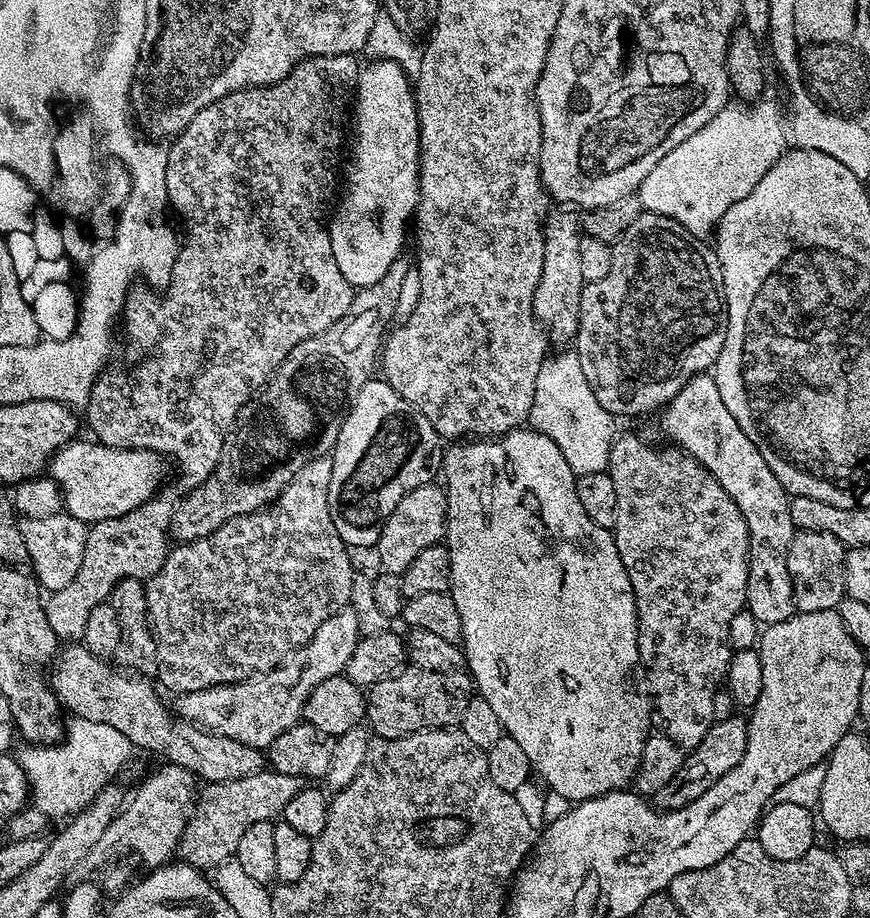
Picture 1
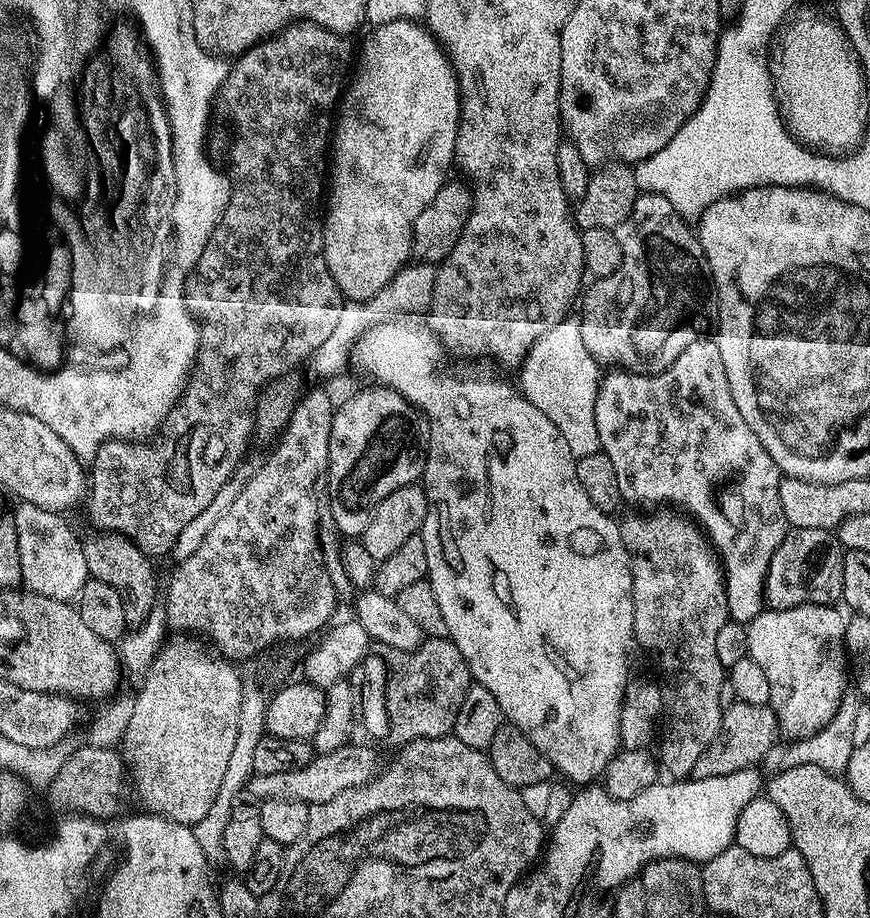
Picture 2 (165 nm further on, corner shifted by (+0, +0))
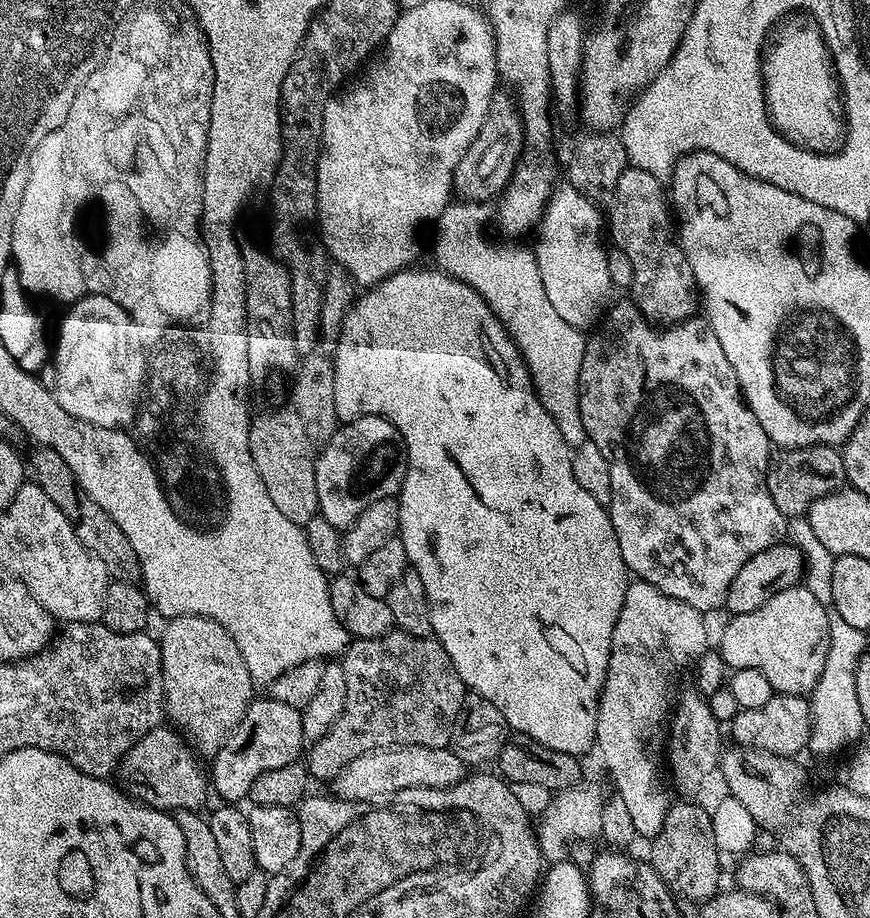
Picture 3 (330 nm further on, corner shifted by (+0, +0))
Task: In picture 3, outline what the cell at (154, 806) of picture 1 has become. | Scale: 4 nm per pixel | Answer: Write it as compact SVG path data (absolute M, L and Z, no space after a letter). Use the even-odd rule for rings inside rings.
M174 616L165 624L168 625L165 626L164 633L159 633L158 643L160 670L164 675L164 711L167 723L179 730L183 739L201 757L211 758L224 745L225 736L248 709L254 696L254 681L250 678L250 670L246 670L246 662L242 662L238 646L234 646L234 638L230 638L228 631L209 616Z

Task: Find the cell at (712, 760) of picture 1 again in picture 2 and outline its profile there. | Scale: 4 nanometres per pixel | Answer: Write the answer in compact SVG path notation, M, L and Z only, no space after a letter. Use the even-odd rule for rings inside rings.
M737 700L729 709L724 710L720 732L714 742L706 748L706 754L698 758L698 766L694 766L691 779L714 778L741 772L747 768L756 768L759 760L771 750L775 740L778 740L778 725L776 714L771 707L750 706Z

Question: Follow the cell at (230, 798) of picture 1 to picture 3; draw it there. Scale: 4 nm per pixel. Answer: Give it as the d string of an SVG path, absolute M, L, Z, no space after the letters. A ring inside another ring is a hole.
M402 744L390 748L377 748L354 758L330 781L331 795L338 800L366 800L380 802L397 794L409 792L412 788L449 788L466 775L466 765L451 747L427 748Z

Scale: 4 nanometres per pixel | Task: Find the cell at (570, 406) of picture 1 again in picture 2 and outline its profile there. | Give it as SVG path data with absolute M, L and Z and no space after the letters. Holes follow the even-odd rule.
M565 318L554 326L554 330L540 338L529 350L518 375L524 399L538 406L538 410L542 410L542 414L554 422L558 434L566 438L566 446L570 446L573 457L590 456L600 451L594 406L602 370L590 350L586 350L586 342L582 342L579 319Z

